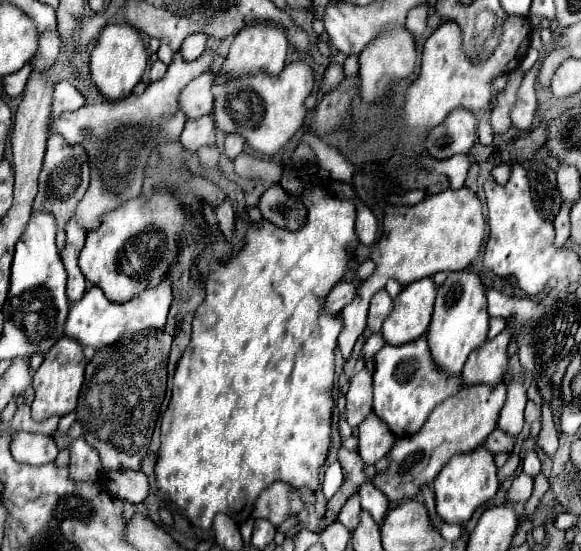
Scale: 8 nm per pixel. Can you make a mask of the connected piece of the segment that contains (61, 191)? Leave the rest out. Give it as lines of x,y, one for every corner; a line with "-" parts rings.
50,135
46,155
44,155
44,167
40,173
38,195
34,201
34,211
52,213
58,223
58,235
64,235
64,225
74,215
74,209
78,201
84,197
88,185
90,185
90,167
88,167
88,155
84,147
68,145
62,139
62,135

